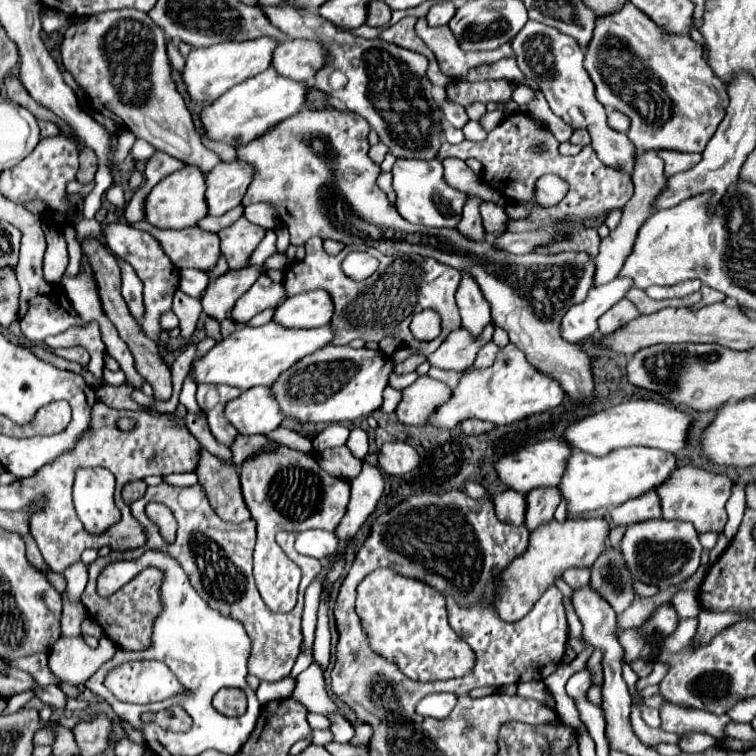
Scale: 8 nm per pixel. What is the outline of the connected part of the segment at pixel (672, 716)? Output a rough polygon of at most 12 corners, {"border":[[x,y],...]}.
{"border":[[683,708],[660,709],[663,730],[680,735],[707,732],[723,738],[727,714]]}

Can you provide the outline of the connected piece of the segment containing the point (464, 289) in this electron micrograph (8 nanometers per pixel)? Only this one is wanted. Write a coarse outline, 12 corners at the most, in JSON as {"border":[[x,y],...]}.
{"border":[[463,274],[457,290],[463,328],[473,338],[491,322],[479,286]]}

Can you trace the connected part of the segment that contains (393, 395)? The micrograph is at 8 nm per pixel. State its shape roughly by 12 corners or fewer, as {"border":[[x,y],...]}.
{"border":[[387,388],[381,412],[391,414],[401,402],[401,390]]}

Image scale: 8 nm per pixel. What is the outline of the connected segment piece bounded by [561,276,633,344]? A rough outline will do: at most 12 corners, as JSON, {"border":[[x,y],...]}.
{"border":[[631,278],[593,286],[561,318],[571,344],[597,332],[597,320],[633,288]]}

